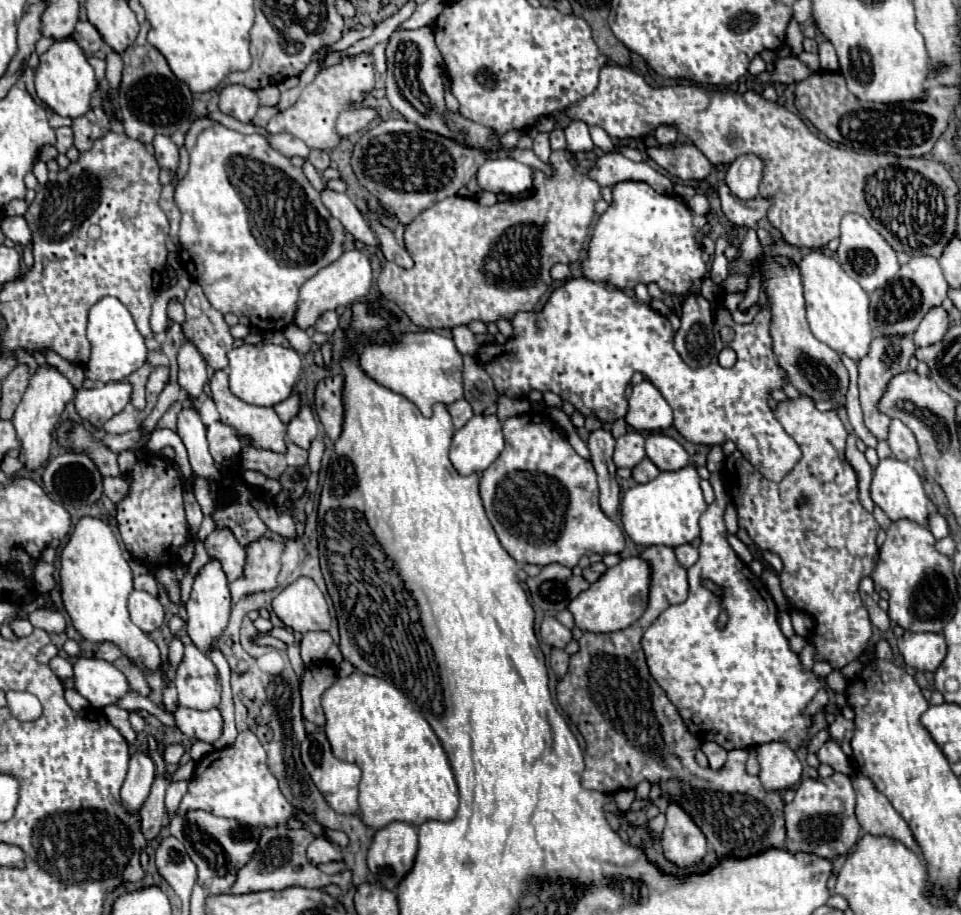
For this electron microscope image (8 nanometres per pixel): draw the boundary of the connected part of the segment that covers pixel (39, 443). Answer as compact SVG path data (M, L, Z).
M39 366L39 370L31 376L29 388L23 394L21 404L15 410L15 416L11 418L15 430L17 430L17 440L19 440L19 462L27 470L37 470L49 460L49 450L51 450L51 440L53 440L53 430L61 418L61 412L65 406L73 400L73 386L65 376L61 376L55 368L51 366Z

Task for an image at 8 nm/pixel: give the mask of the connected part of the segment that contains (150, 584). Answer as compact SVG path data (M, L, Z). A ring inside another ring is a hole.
M139 576L139 578L133 578L133 584L135 584L135 590L143 590L143 592L149 592L151 596L159 596L159 584L153 576Z

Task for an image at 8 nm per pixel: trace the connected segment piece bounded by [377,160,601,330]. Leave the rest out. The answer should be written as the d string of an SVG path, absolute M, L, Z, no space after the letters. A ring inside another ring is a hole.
M551 160L551 164L555 164L555 176L553 178L547 178L543 176L541 172L535 172L535 194L529 196L529 198L521 198L517 204L505 204L505 202L497 202L495 206L481 206L475 198L465 198L465 196L451 196L451 198L445 198L433 206L429 206L427 210L423 210L419 216L415 216L413 222L409 222L405 226L405 248L407 252L411 254L415 266L411 270L381 270L379 272L379 278L377 278L377 284L379 284L379 290L381 294L395 302L411 320L413 324L417 324L419 328L423 330L441 330L441 328L455 328L455 326L467 326L471 324L473 320L481 320L485 324L489 322L497 322L499 318L505 318L505 320L513 320L515 314L519 312L533 312L539 298L551 288L553 284L553 278L551 278L551 268L553 264L557 262L563 262L563 264L573 264L579 260L581 256L581 250L583 250L583 244L587 240L587 234L589 234L589 224L595 216L595 202L601 200L601 192L599 192L599 184L589 180L585 174L573 170L573 166L569 164L569 160Z

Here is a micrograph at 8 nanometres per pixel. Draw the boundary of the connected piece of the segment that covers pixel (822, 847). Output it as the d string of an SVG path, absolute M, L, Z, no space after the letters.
M835 772L829 778L807 778L799 784L793 802L785 806L785 824L787 824L787 842L785 846L791 852L805 850L815 852L817 856L835 860L839 854L847 852L861 832L855 818L855 790L849 776Z

